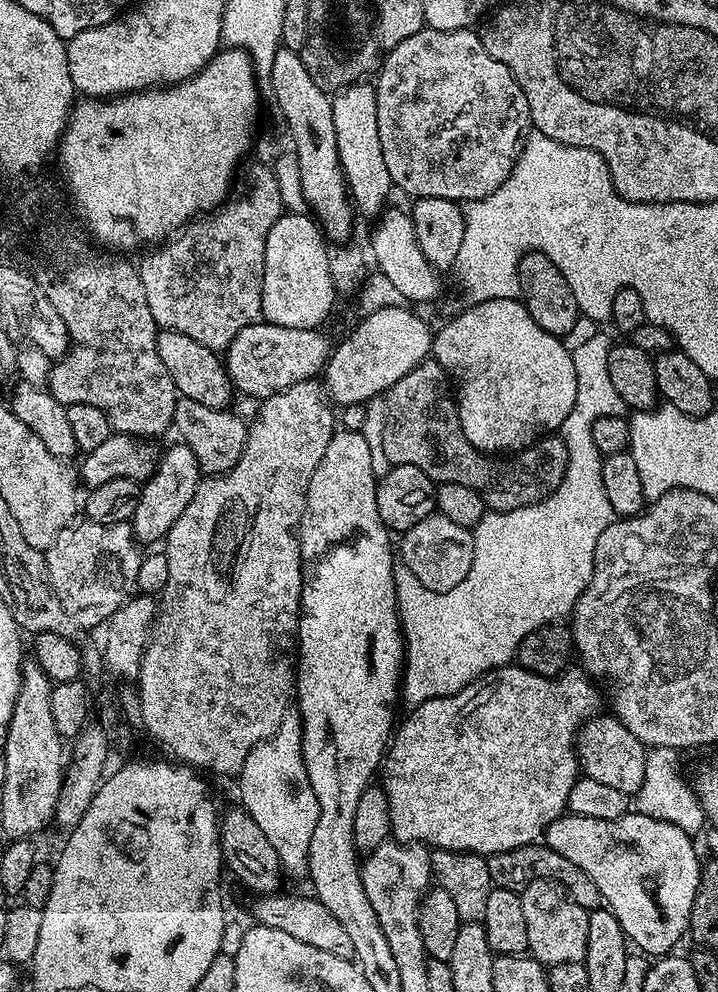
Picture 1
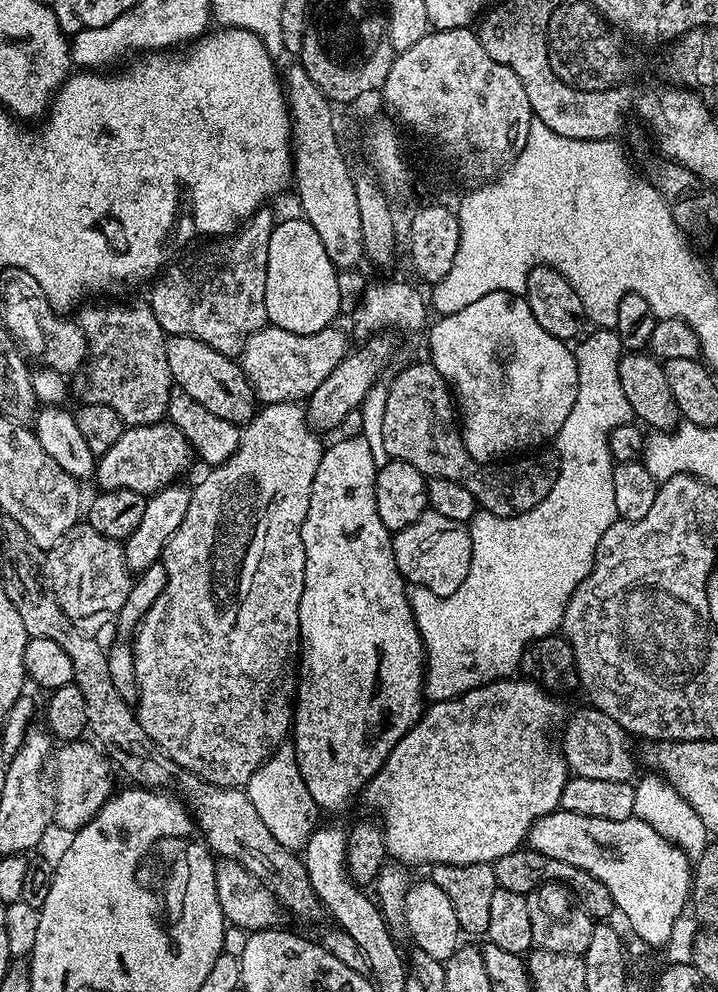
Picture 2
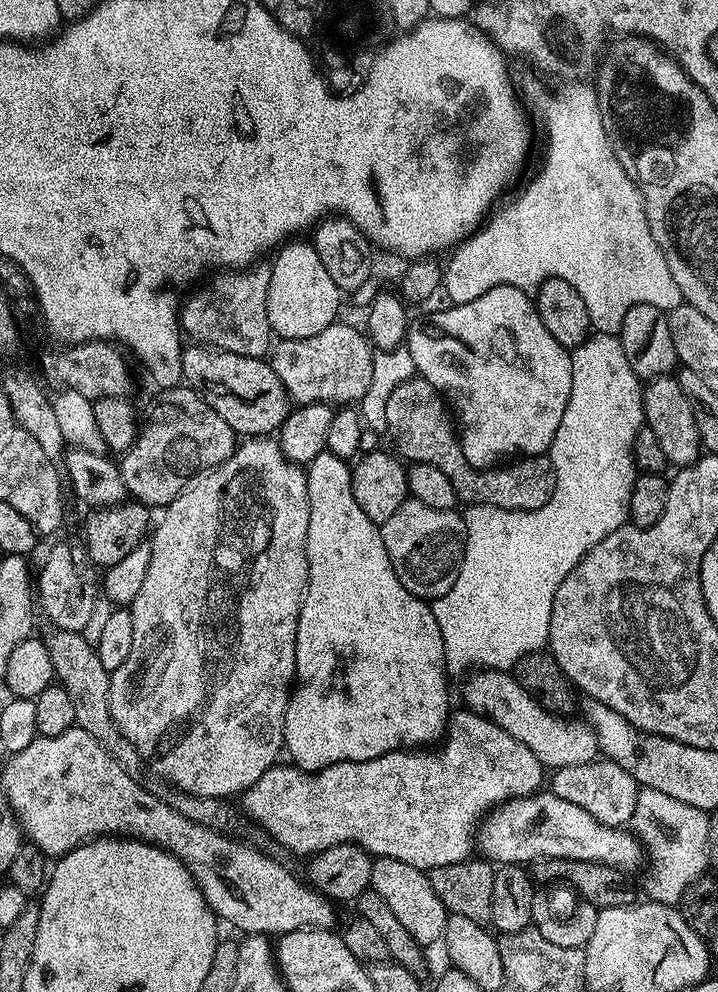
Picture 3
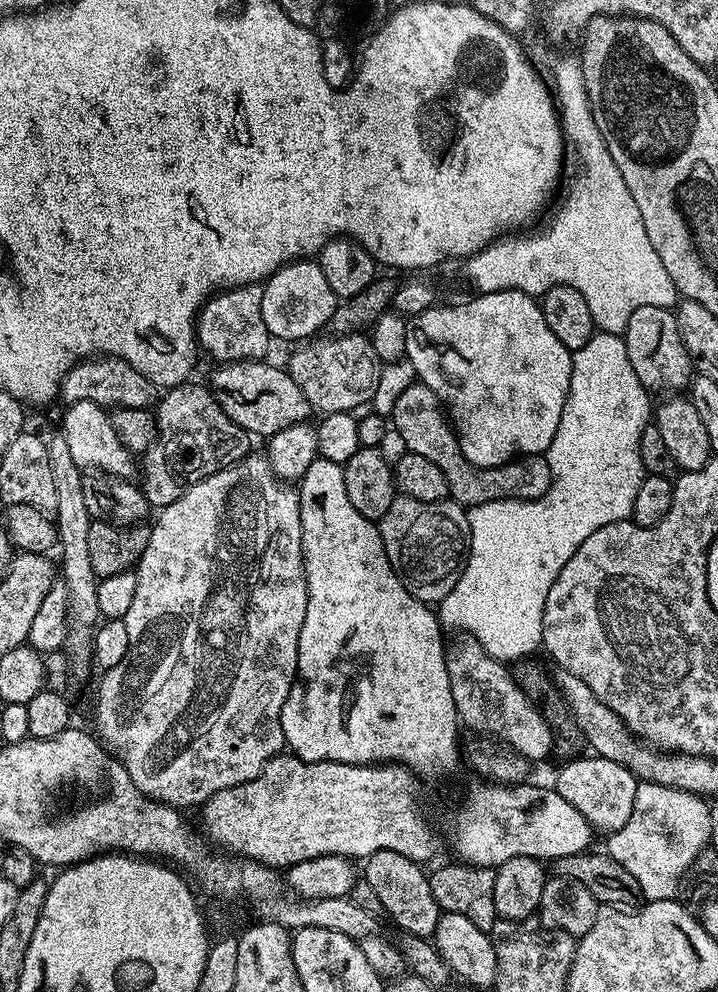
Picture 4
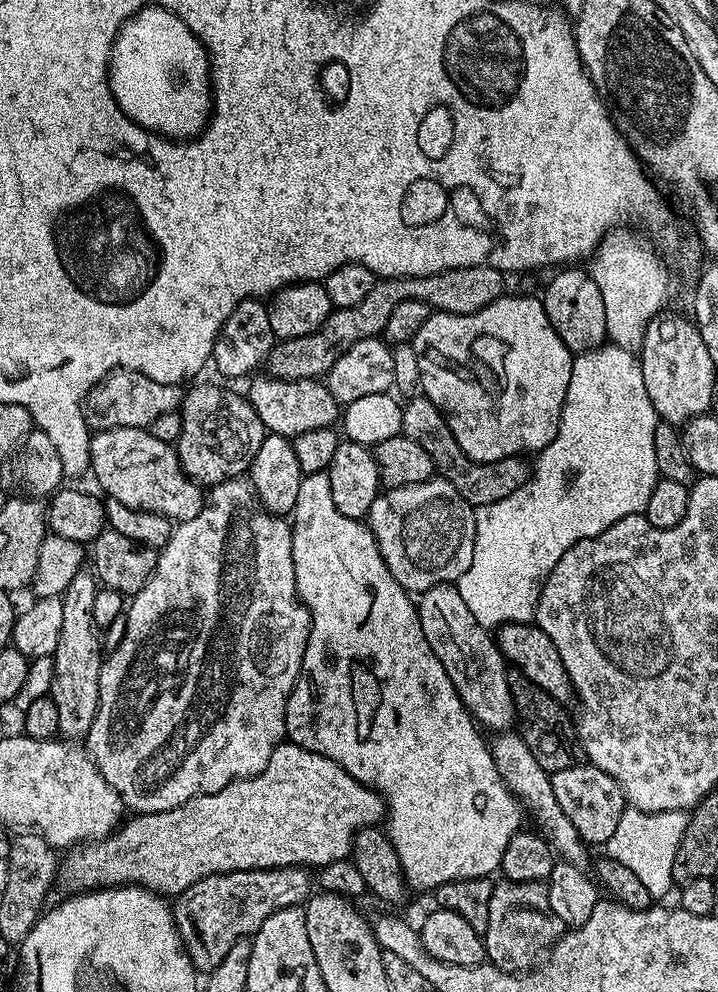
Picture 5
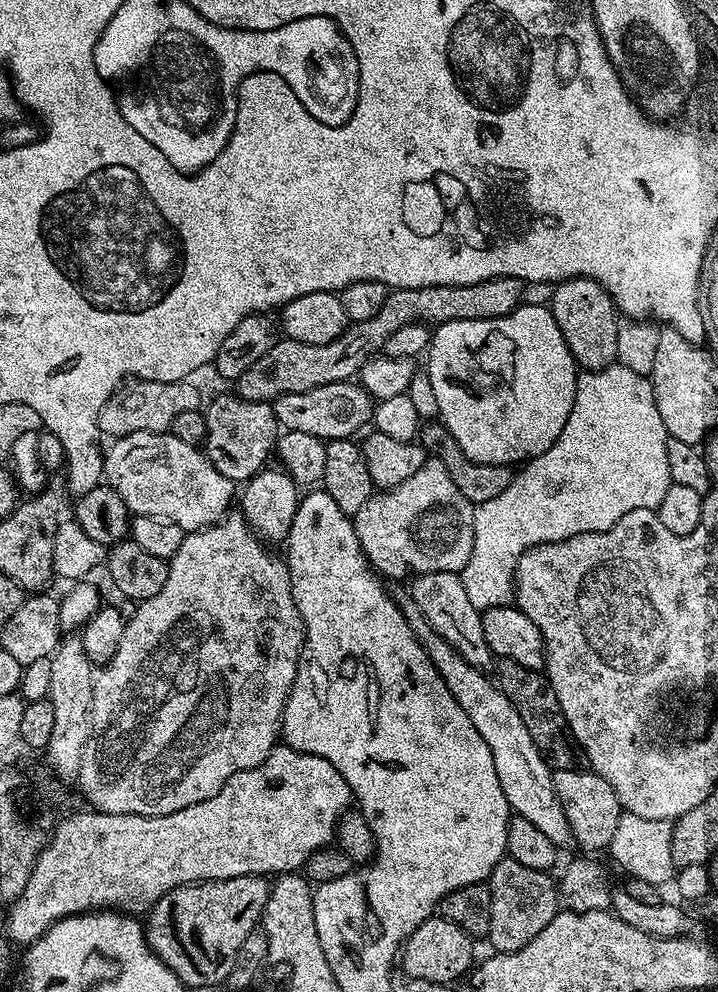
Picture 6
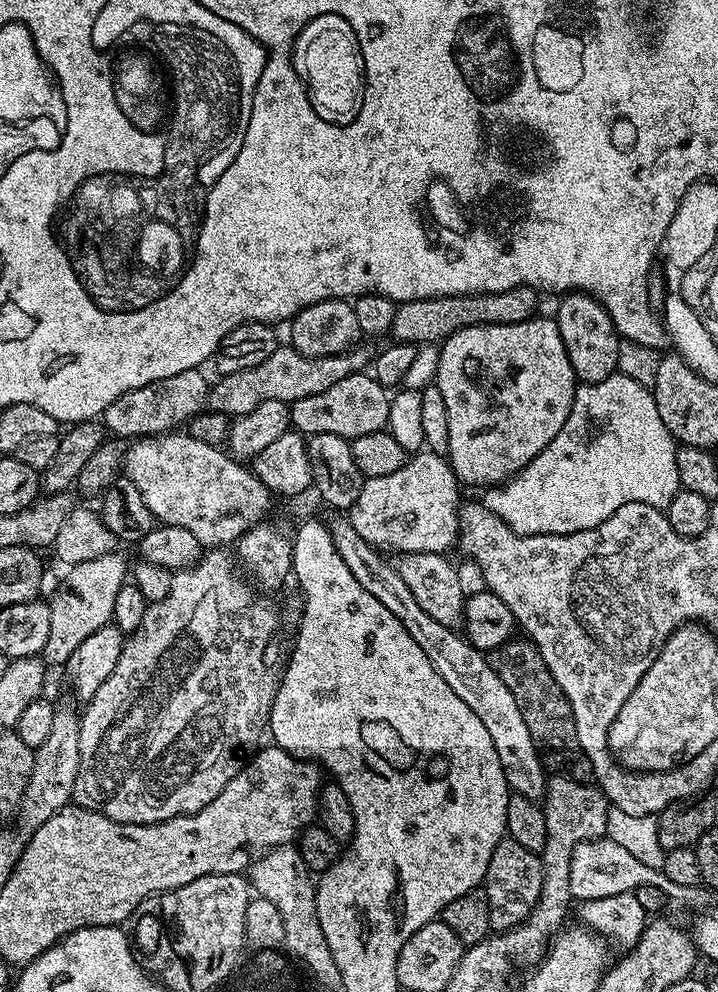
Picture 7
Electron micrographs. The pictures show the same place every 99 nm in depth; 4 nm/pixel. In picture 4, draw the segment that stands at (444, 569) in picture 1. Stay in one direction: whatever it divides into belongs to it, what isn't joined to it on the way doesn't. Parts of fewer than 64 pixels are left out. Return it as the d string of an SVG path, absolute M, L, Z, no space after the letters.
M397 495L390 510L378 522L386 554L396 571L396 577L418 598L429 606L440 601L454 590L468 563L468 513L465 505L451 498L426 502L418 498Z

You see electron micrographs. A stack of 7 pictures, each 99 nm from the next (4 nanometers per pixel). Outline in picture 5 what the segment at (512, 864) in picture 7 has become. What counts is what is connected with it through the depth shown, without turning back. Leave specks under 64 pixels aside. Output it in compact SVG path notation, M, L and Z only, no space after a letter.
M501 879L499 883L490 894L490 922L486 922L486 930L482 933L484 955L487 963L503 972L527 972L537 967L541 957L555 946L556 941L564 935L566 925L550 910L545 881L514 882Z

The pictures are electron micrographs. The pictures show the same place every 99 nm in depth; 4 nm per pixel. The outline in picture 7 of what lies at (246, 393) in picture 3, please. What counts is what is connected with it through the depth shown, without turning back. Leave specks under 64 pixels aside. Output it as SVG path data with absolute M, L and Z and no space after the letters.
M356 372L350 378L342 378L330 390L322 394L310 394L310 398L298 398L291 407L291 427L305 437L314 434L338 434L349 442L362 434L374 434L388 428L390 418L390 392L383 388L376 377Z

